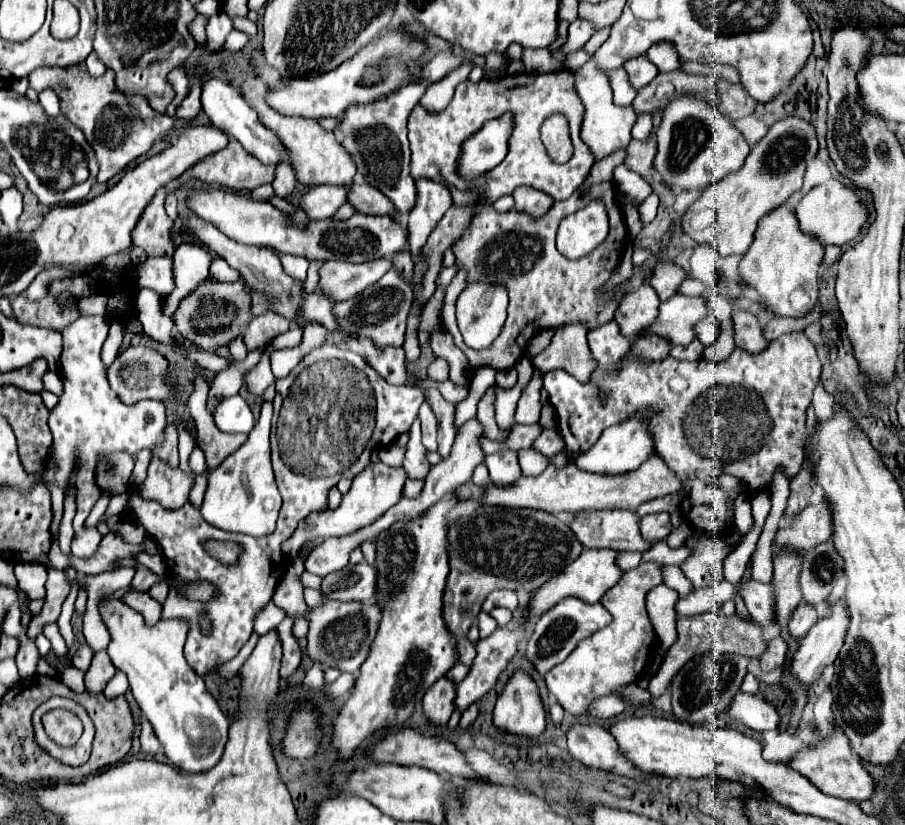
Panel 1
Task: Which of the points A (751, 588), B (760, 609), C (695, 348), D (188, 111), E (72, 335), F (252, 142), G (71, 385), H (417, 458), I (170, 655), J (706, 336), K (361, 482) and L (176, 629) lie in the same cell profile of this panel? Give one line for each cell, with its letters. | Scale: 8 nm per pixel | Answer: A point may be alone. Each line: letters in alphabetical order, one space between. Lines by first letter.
A B
C
D
E G
F
H
I L
J
K

